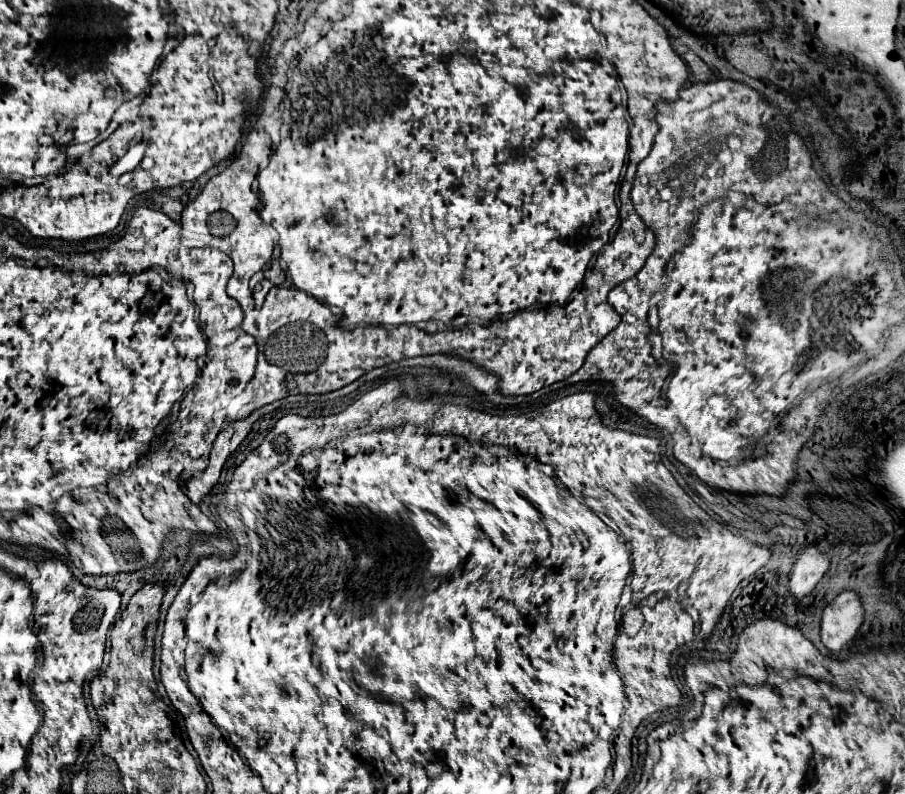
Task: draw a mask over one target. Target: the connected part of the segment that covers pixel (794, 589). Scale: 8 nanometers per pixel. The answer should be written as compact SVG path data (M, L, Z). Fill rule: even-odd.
M807 546L805 552L799 554L789 576L791 594L797 598L811 594L827 570L829 570L829 558L823 556L815 546Z

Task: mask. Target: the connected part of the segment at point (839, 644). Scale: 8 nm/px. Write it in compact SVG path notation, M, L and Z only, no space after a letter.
M841 592L833 598L821 616L821 642L825 648L839 652L863 624L861 600L855 592Z

